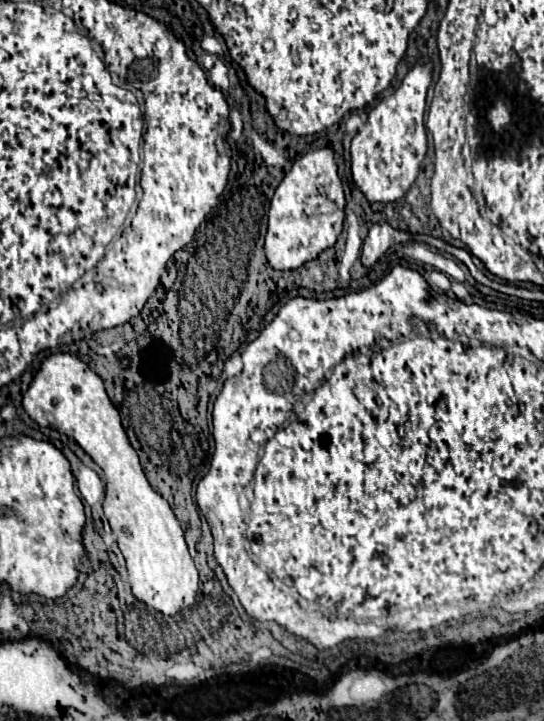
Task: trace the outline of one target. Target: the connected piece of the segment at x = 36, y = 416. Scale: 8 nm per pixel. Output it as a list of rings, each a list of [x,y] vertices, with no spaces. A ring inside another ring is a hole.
[[[53,353],[41,361],[29,389],[23,393],[21,405],[37,425],[55,427],[59,433],[73,437],[103,469],[107,485],[103,511],[127,561],[133,595],[147,607],[169,617],[191,607],[199,593],[199,573],[187,551],[183,529],[169,503],[149,485],[139,457],[123,431],[119,411],[105,393],[101,377],[79,357],[71,353]]]

